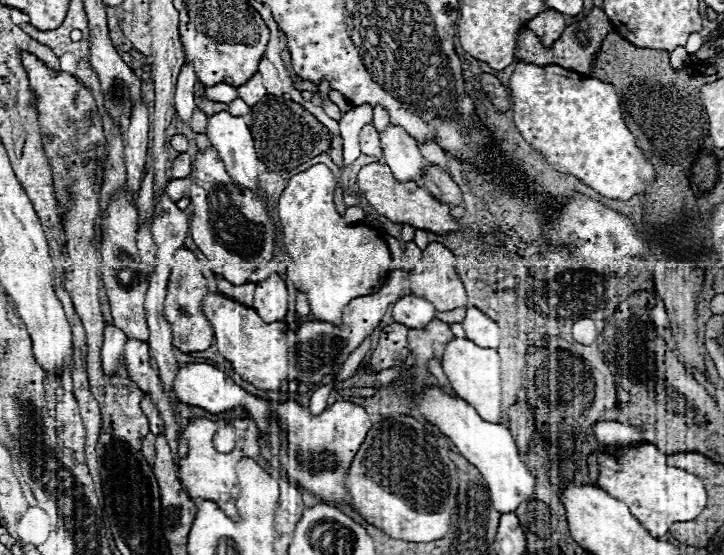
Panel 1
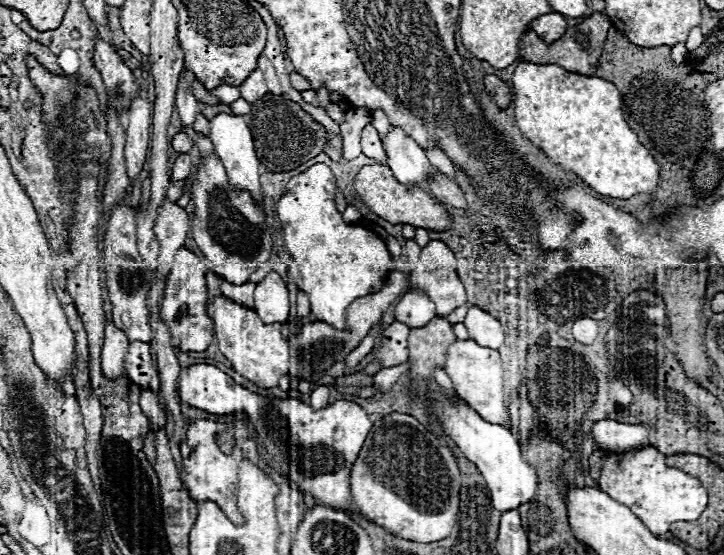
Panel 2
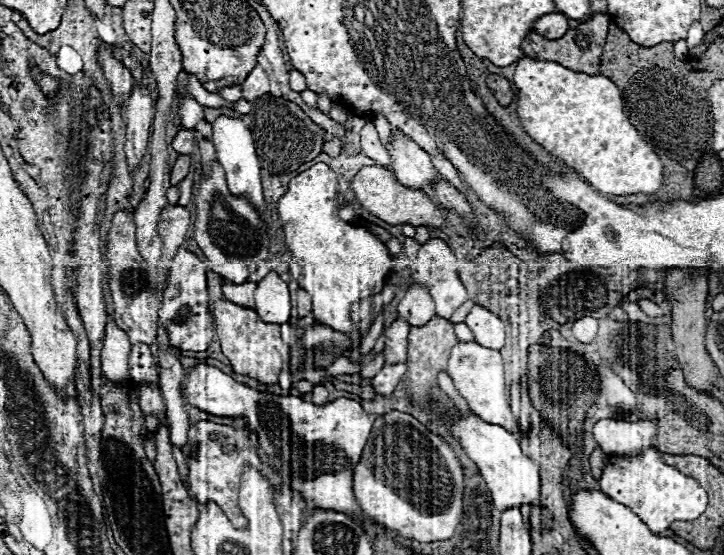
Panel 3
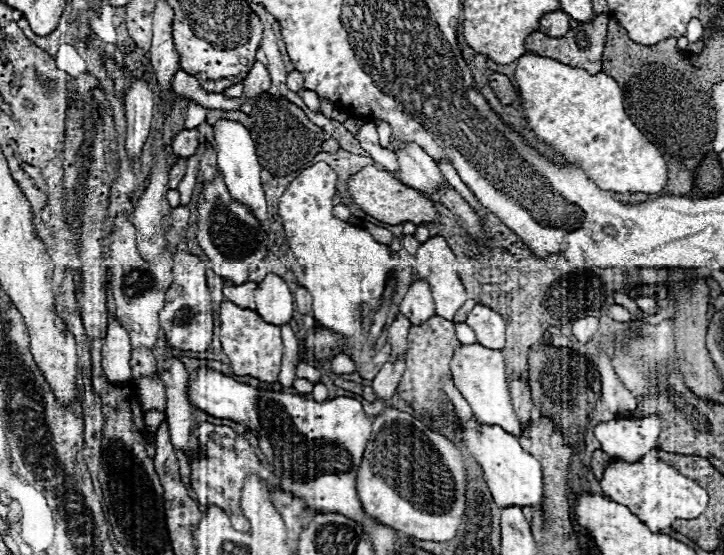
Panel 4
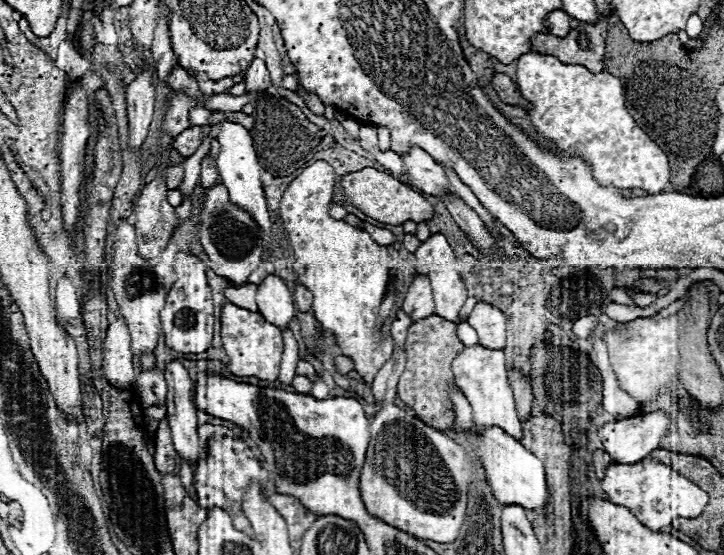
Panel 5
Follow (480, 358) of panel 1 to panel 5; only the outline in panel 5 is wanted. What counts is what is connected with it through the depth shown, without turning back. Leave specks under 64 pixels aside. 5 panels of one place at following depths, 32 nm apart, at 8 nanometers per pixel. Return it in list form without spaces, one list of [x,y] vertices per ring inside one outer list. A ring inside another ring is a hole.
[[[470,346],[464,348],[452,362],[452,372],[456,378],[456,386],[464,392],[468,398],[472,410],[474,410],[474,424],[476,432],[486,432],[492,426],[502,428],[510,436],[516,436],[516,440],[522,440],[522,422],[516,414],[514,404],[514,392],[506,378],[506,360],[502,350],[490,350],[484,346]]]

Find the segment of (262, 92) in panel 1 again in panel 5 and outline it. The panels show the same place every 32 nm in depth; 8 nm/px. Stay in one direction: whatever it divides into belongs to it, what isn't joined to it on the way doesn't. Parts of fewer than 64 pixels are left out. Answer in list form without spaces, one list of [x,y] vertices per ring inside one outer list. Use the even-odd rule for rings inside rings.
[[[262,58],[252,60],[252,64],[248,66],[244,82],[246,82],[246,92],[270,88],[270,76],[268,76],[268,70],[266,70],[266,64]]]

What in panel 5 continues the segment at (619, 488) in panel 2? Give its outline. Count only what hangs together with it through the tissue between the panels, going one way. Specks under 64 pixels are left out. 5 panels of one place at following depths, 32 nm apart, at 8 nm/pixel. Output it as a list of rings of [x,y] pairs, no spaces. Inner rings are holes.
[[[646,456],[636,464],[618,464],[614,462],[602,480],[602,490],[610,496],[614,504],[626,506],[640,524],[658,532],[664,526],[670,526],[674,518],[696,518],[708,504],[708,494],[698,488],[694,482],[676,474],[672,468]]]

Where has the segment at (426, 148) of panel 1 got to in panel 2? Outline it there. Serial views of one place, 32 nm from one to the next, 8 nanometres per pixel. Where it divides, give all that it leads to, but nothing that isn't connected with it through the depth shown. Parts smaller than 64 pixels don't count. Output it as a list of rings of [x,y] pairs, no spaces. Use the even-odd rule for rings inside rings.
[[[432,148],[432,150],[426,150],[426,156],[428,156],[428,160],[430,160],[430,164],[436,168],[436,170],[440,170],[440,172],[444,172],[452,182],[456,182],[456,174],[454,174],[454,166],[452,166],[452,162],[450,162],[450,158],[442,152],[442,150],[438,150],[438,148]]]

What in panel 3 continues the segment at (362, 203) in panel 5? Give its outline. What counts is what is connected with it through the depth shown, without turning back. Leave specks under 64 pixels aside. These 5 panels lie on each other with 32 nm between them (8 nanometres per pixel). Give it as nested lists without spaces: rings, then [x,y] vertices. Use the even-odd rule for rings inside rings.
[[[364,166],[352,180],[350,180],[350,188],[354,192],[356,202],[368,210],[368,214],[396,226],[396,224],[414,224],[414,226],[442,226],[444,224],[444,216],[440,212],[440,208],[428,198],[426,192],[416,190],[416,188],[408,188],[402,186],[396,176],[382,168],[382,166]]]

